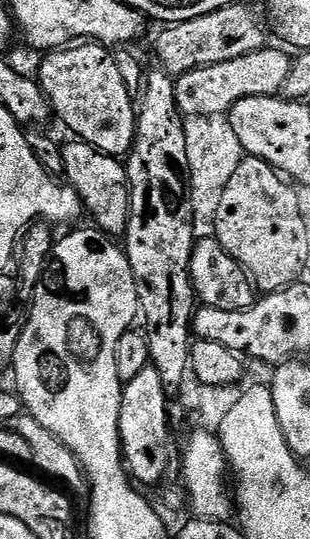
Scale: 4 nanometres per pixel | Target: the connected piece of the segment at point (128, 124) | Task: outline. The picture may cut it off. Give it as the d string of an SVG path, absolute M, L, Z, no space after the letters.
M92 41L55 48L45 55L36 73L53 113L71 130L75 139L115 156L129 155L138 128L136 98L117 67L115 55Z

